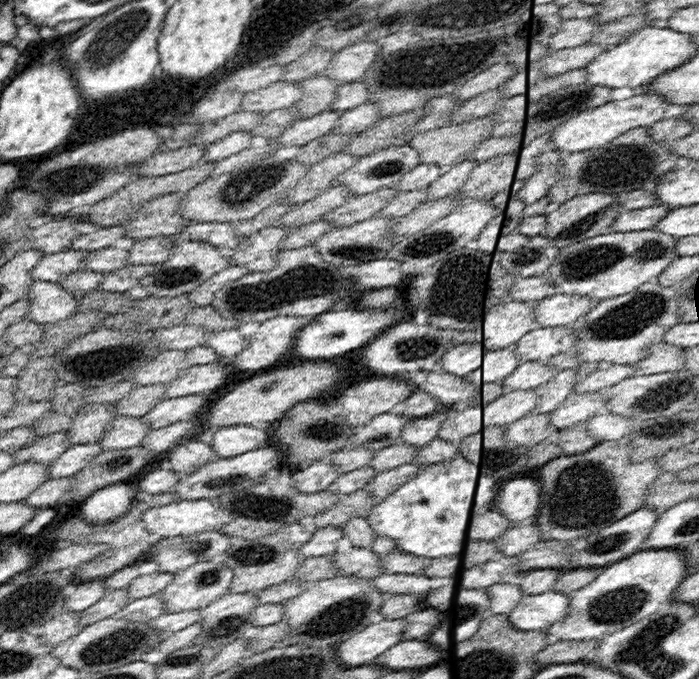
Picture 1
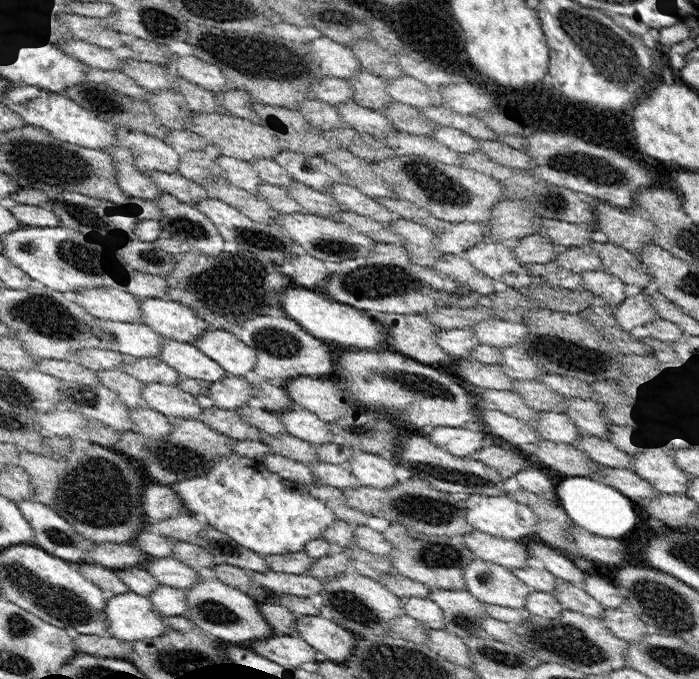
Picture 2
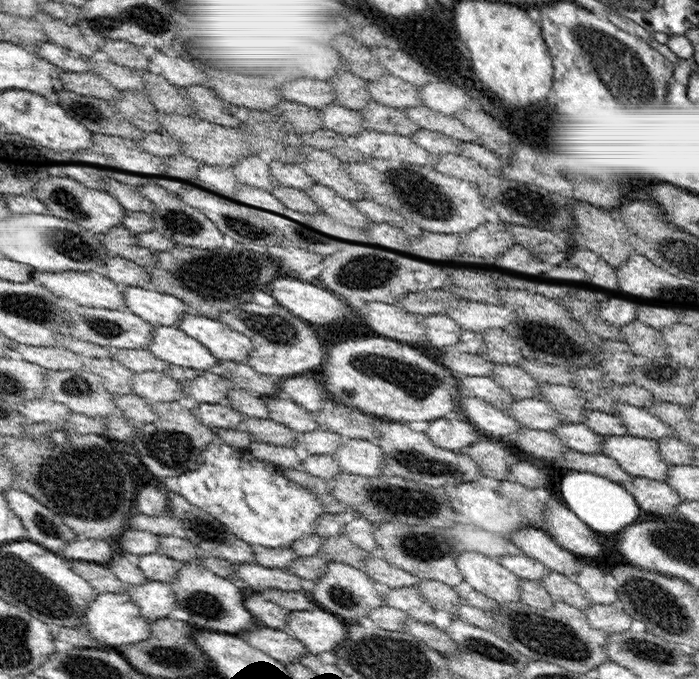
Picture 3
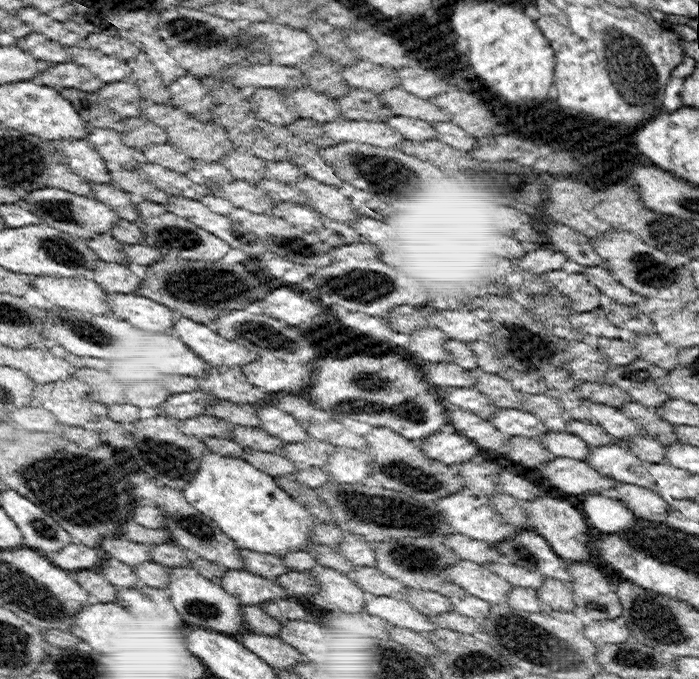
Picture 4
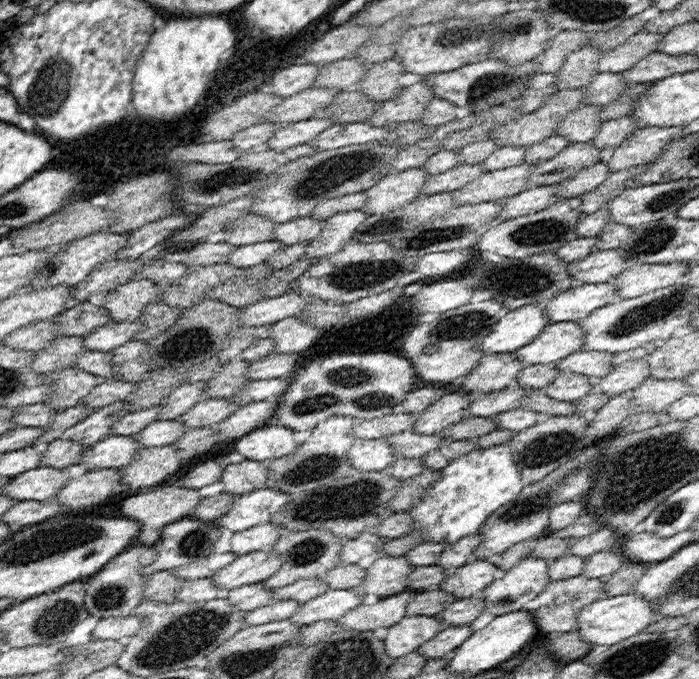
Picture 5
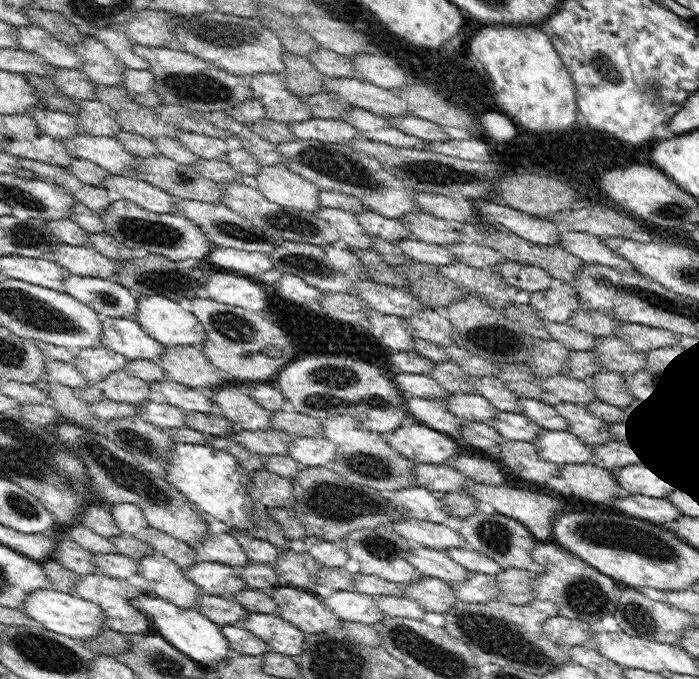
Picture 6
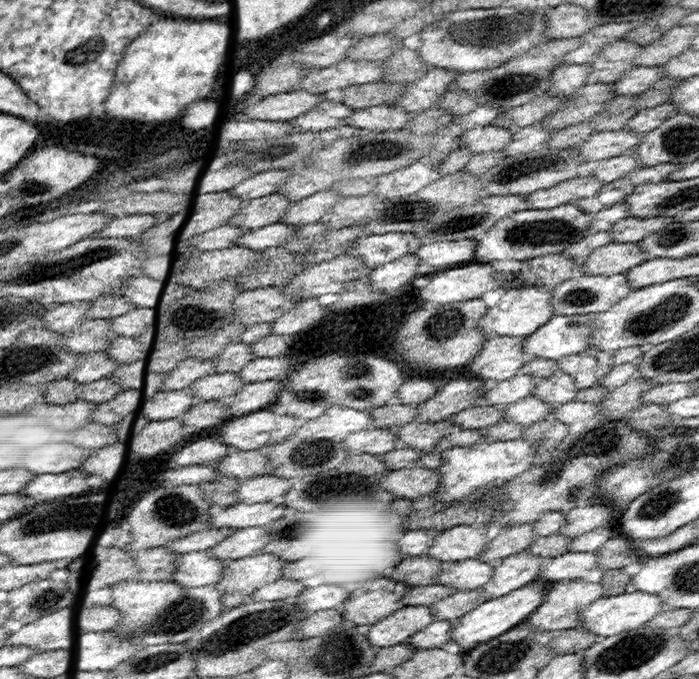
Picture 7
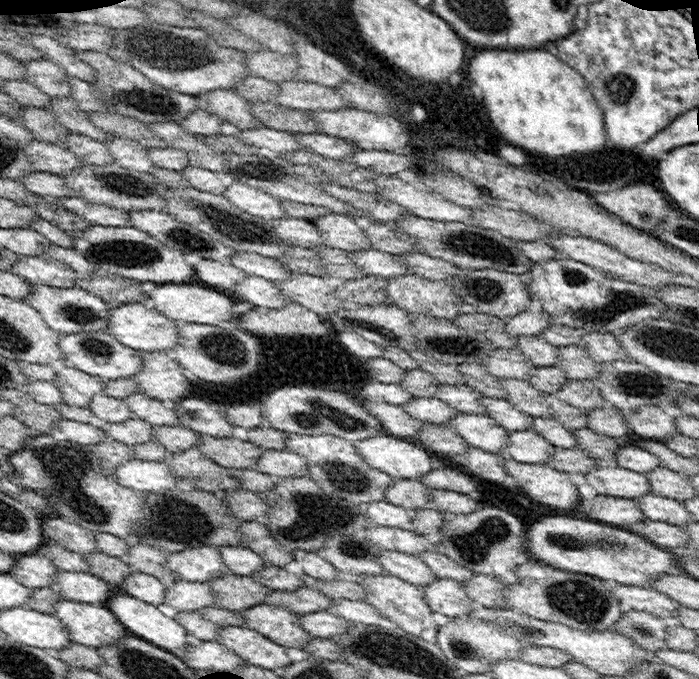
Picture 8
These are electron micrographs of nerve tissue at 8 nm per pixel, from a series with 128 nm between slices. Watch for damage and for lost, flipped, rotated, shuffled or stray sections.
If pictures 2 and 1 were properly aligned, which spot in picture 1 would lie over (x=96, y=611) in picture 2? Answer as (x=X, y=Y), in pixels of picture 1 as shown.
(x=593, y=610)

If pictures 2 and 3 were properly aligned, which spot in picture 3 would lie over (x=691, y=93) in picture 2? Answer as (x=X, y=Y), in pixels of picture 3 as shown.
(x=689, y=104)

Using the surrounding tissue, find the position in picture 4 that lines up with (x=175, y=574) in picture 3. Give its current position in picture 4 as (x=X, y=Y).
(x=181, y=583)

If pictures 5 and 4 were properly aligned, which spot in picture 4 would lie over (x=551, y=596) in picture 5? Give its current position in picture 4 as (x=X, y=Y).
(x=154, y=602)

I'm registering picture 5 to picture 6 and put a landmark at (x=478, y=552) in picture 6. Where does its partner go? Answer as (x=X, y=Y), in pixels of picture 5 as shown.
(x=220, y=552)

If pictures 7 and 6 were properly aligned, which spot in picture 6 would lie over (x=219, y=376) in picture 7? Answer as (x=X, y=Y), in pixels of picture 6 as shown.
(x=449, y=391)

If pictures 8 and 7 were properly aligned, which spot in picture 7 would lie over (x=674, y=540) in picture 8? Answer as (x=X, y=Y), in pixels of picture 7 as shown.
(x=12, y=510)

